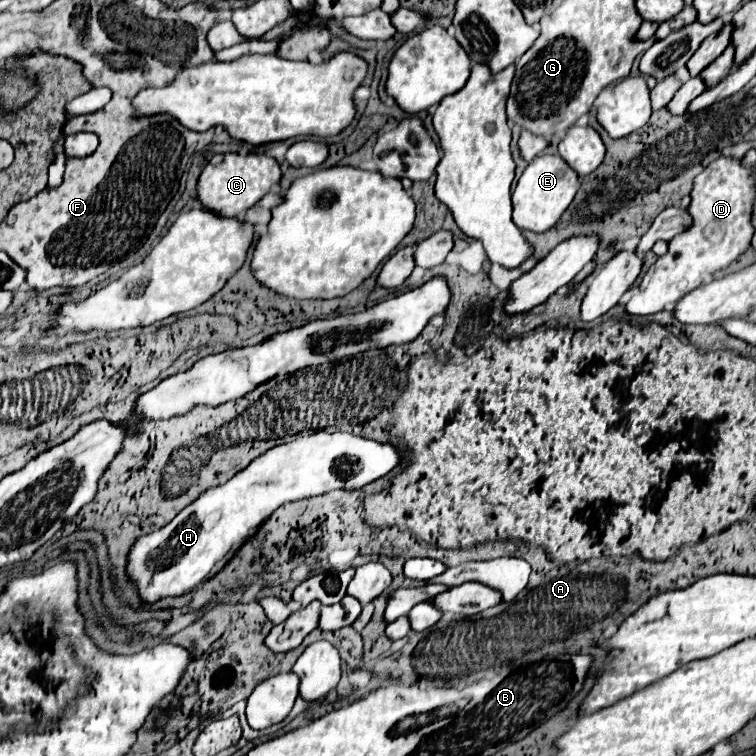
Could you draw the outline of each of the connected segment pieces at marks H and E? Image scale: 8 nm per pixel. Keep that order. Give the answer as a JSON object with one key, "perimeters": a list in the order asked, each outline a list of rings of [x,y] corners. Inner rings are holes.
{"perimeters":[[[[316,431],[312,435],[304,435],[294,439],[292,443],[276,445],[256,457],[244,471],[236,473],[228,483],[220,487],[208,489],[200,499],[190,503],[186,509],[182,509],[166,527],[152,531],[148,535],[142,535],[134,541],[134,545],[128,551],[128,563],[126,563],[126,575],[134,583],[136,593],[142,603],[156,603],[164,597],[178,597],[184,595],[188,589],[198,587],[206,575],[222,561],[226,559],[226,551],[234,543],[242,543],[248,537],[248,531],[254,525],[264,523],[266,517],[272,515],[280,505],[288,501],[298,501],[314,495],[324,495],[334,489],[344,489],[344,491],[356,491],[362,489],[364,485],[378,481],[380,477],[388,475],[394,467],[402,463],[402,453],[392,447],[390,443],[378,443],[372,439],[356,437],[346,431]]],[[[540,155],[530,161],[524,169],[516,189],[512,191],[512,219],[520,229],[544,233],[558,223],[566,207],[572,203],[578,191],[578,175],[558,157],[558,155]]]]}

